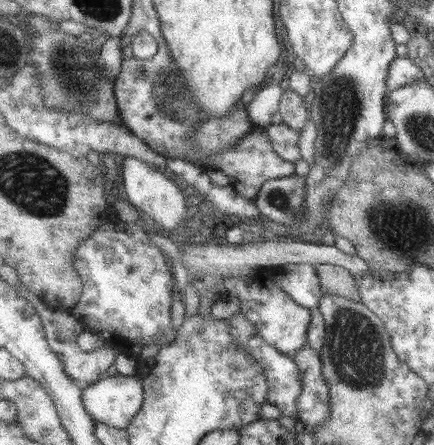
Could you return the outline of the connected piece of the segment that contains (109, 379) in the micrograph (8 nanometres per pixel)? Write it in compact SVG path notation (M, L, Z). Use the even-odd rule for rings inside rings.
M105 376L83 386L85 409L97 423L127 429L145 404L143 378L138 376Z

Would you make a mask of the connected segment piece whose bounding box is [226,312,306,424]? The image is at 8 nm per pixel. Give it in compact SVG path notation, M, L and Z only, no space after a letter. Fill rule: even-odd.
M242 312L228 318L226 322L231 325L231 333L233 333L235 341L237 341L239 345L243 345L243 347L263 365L263 371L266 372L268 382L270 382L269 398L267 398L267 403L261 406L261 410L259 410L260 418L280 419L291 424L297 414L299 414L297 400L299 400L299 396L301 396L306 386L301 368L299 368L299 365L295 362L294 357L283 354L281 350L269 344L269 342L261 336L255 324L250 322Z

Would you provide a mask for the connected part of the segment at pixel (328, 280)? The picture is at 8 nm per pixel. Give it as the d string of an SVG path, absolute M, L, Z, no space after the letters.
M321 264L316 267L316 270L322 282L323 292L362 303L358 280L353 273L347 271L347 268L334 266L334 264Z

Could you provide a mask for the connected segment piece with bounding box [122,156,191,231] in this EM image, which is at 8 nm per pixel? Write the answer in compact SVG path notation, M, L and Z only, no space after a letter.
M129 156L122 161L122 174L128 200L137 210L141 210L155 220L159 226L169 231L185 226L189 218L190 209L187 207L191 204L190 199L187 199L183 190L171 178L167 178L165 173L162 174L155 165L145 160Z

